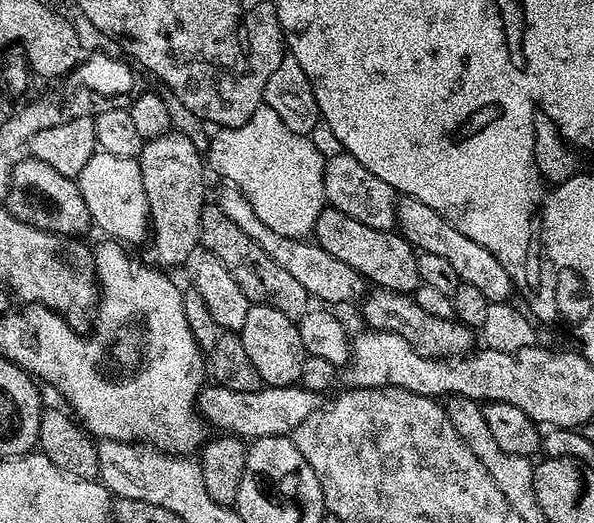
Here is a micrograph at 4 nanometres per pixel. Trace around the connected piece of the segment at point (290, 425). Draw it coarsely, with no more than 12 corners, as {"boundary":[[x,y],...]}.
{"boundary":[[300,386],[202,388],[210,425],[289,436],[319,406]]}

